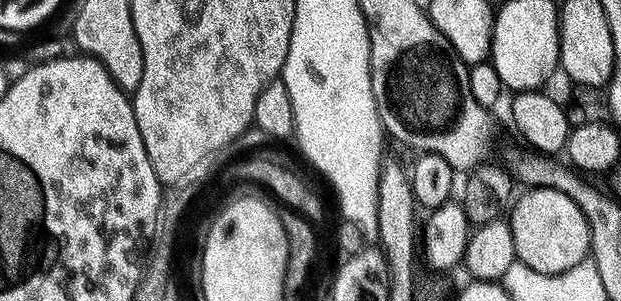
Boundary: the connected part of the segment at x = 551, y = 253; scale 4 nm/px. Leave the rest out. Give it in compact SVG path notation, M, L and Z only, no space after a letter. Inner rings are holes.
M530 187L522 192L525 193L514 199L507 216L517 259L543 275L558 275L587 259L589 227L583 210L579 210L567 194L554 188Z

